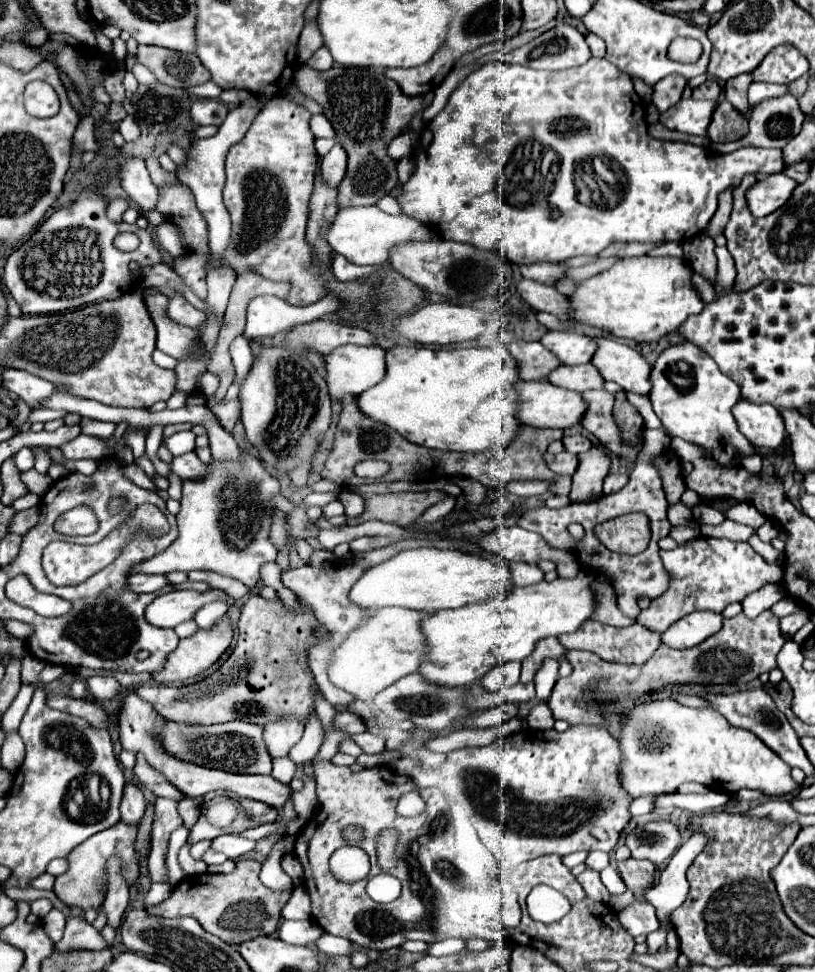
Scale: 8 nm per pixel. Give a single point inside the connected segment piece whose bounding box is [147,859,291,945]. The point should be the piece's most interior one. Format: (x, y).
(237, 907)

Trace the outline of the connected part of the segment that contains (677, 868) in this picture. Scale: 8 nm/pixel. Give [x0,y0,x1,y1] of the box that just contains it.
[645,835,707,921]

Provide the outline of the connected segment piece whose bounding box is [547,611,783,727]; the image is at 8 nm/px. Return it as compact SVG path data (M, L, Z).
M765 611L755 619L745 617L743 613L733 619L725 619L721 631L705 639L701 645L691 649L669 649L659 647L655 655L643 665L625 665L625 663L607 663L593 653L583 651L565 651L565 659L573 665L573 675L559 679L549 697L549 707L555 719L563 719L569 725L599 725L601 717L593 717L593 703L599 703L607 693L641 693L657 691L667 683L749 683L761 673L769 673L777 667L777 653L783 647L783 635L779 619Z

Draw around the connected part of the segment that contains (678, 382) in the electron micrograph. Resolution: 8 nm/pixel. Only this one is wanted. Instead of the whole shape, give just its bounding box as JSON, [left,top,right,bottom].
[651,341,753,465]

